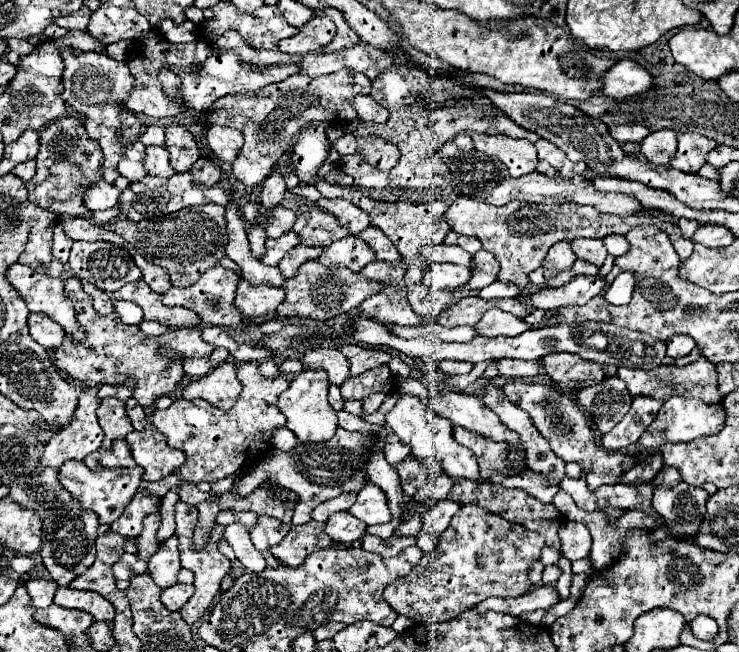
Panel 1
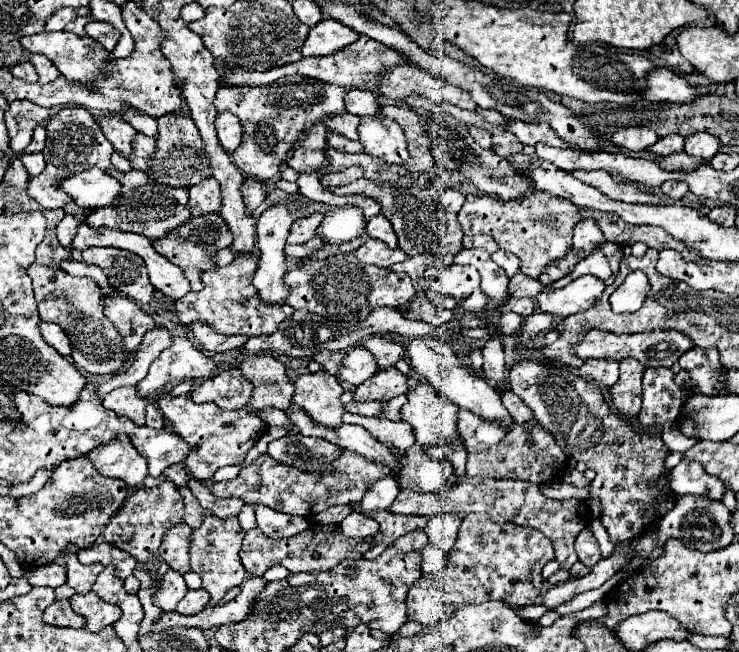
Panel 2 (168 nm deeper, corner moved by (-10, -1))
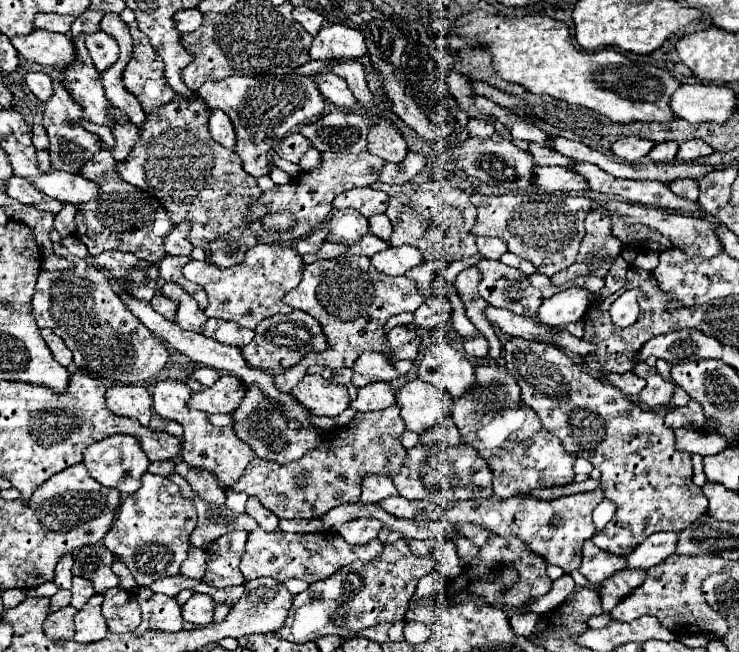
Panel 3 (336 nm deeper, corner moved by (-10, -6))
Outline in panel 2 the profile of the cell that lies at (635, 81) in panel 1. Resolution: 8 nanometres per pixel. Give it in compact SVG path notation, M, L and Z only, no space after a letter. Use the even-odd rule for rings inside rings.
M663 67L651 71L647 83L649 87L643 97L651 103L691 103L699 97L695 87L691 87L687 79Z

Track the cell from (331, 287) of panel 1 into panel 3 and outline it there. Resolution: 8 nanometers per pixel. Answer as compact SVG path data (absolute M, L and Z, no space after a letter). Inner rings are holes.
M341 256L335 260L315 260L311 264L305 264L299 286L289 290L283 302L291 308L311 314L321 324L329 340L329 350L321 354L307 354L303 360L299 360L299 364L275 376L275 384L279 386L279 390L291 392L297 386L297 382L303 380L307 368L313 364L321 364L331 370L341 366L351 368L359 354L367 350L387 350L387 346L383 346L383 324L395 314L417 310L423 302L423 296L417 292L415 282L411 282L409 278L387 276L375 270L367 256Z

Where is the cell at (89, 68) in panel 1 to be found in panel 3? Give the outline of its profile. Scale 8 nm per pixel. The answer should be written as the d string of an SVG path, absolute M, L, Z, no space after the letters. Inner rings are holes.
M33 30L33 34L13 38L11 44L25 60L31 60L43 66L53 66L57 72L65 72L77 60L75 44L65 34Z

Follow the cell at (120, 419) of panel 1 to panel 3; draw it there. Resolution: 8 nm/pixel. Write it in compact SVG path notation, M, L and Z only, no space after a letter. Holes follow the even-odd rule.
M117 384L107 388L107 408L117 416L139 420L143 426L151 420L153 398L141 384Z

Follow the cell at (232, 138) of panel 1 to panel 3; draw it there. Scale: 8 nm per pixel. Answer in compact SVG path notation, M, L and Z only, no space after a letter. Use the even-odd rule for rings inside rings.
M213 110L209 116L209 132L215 138L215 142L219 142L221 146L235 150L237 144L237 134L235 128L229 120L229 116L223 110Z

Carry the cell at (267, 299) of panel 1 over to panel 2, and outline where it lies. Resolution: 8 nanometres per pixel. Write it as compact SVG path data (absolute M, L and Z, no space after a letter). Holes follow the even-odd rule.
M273 205L269 207L267 211L261 213L261 217L257 219L257 245L259 245L259 253L261 253L261 259L259 259L259 269L253 277L253 285L257 287L259 291L259 297L267 303L283 303L289 289L283 285L283 275L285 275L285 253L283 253L283 247L285 247L285 241L287 241L287 235L289 235L289 229L291 229L291 223L293 223L293 217L289 213L289 209L285 205Z

